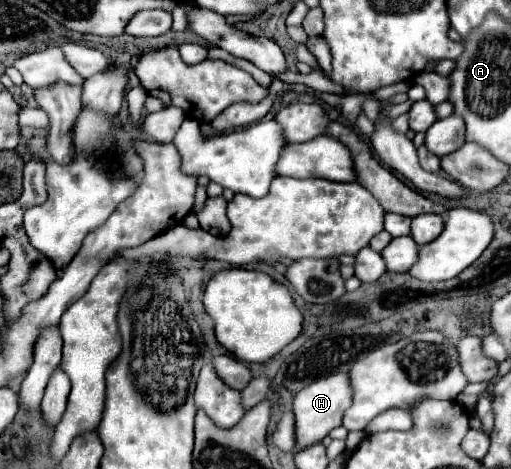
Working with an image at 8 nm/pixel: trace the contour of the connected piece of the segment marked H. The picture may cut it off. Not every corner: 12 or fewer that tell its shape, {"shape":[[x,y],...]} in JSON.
{"shape":[[349,374],[319,378],[293,400],[297,448],[321,442],[351,406]]}

